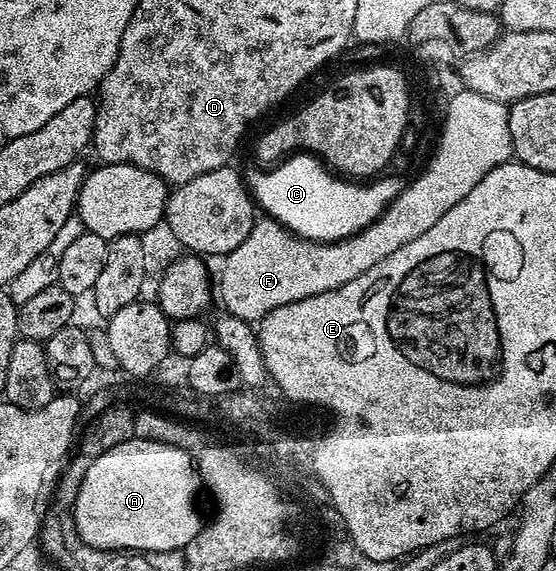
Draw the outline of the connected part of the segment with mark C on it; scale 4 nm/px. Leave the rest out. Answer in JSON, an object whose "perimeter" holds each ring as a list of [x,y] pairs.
{"perimeter":[[[295,154],[271,169],[257,166],[243,172],[248,191],[268,217],[304,239],[334,242],[355,235],[385,212],[405,186],[399,176],[386,176],[357,186],[331,173],[316,157]]]}

